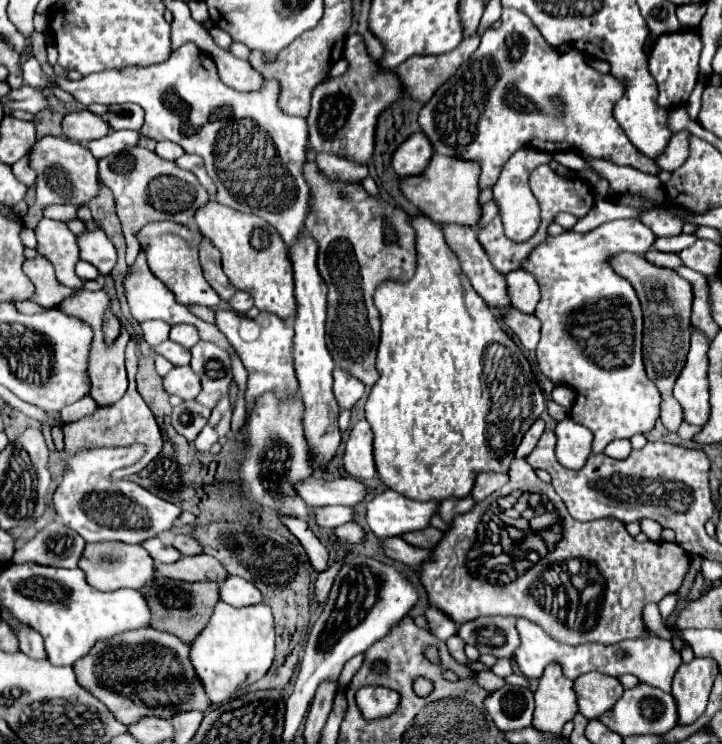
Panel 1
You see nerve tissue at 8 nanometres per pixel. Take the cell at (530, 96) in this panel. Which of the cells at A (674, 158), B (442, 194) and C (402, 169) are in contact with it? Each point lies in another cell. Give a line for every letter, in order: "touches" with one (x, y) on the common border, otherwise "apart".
A: touches (655, 164)
B: touches (467, 161)
C: touches (428, 140)

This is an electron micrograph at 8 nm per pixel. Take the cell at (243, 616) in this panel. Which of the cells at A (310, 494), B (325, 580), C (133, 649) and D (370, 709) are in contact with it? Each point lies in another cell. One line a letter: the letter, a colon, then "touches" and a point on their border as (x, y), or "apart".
A: apart
B: apart
C: touches (198, 677)
D: apart

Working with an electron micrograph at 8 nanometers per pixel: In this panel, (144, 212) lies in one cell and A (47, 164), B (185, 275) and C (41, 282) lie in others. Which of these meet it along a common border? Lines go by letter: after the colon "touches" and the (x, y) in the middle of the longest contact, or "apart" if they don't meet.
A: touches (97, 172)
B: touches (157, 221)
C: apart

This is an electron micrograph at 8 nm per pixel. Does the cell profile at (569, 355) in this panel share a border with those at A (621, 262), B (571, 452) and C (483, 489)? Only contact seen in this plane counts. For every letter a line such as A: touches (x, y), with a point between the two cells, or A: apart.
A: touches (642, 319)
B: touches (587, 429)
C: apart

